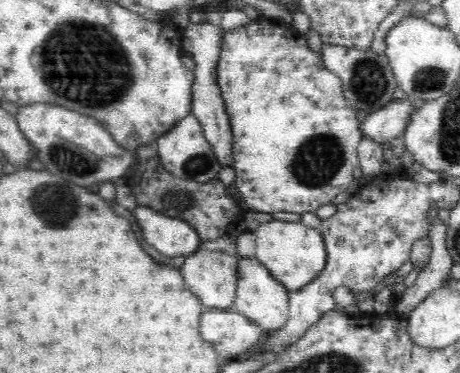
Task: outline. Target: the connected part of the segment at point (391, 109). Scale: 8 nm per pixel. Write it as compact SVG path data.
M394 100L380 111L367 115L359 124L360 135L375 143L388 144L389 139L403 135L415 107L408 100Z

